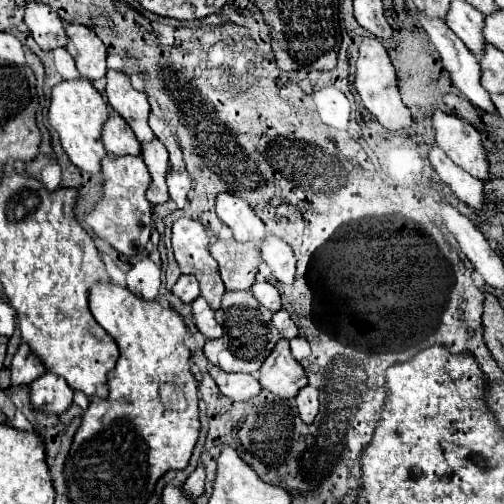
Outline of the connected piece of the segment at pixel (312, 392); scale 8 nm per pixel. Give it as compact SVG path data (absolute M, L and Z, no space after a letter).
M310 384L306 388L302 388L302 392L298 392L298 396L296 396L296 406L298 406L300 418L306 424L314 422L314 418L318 414L318 388L314 388Z

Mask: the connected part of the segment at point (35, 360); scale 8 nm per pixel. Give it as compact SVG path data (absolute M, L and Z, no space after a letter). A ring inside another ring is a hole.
M22 342L12 360L12 384L34 382L38 376L42 376L46 372L46 368L42 368L42 366L44 364L40 362L40 358L34 356L34 352L30 350L30 346L26 342Z

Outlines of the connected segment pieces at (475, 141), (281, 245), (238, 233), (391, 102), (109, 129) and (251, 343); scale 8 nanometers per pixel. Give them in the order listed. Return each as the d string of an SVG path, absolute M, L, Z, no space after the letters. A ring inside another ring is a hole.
M434 110L432 124L436 130L436 144L446 152L446 156L474 178L488 182L490 162L482 146L480 132L470 122L440 110Z
M266 236L260 244L260 250L264 262L272 268L274 276L284 286L290 286L294 282L294 272L296 272L296 258L292 248L278 236Z
M220 192L216 196L216 212L218 218L230 226L236 240L260 242L262 236L266 236L264 222L254 214L248 202L230 192Z
M374 36L364 38L360 44L360 56L356 62L356 90L360 94L362 104L376 116L376 120L388 130L406 130L412 126L410 108L402 102L398 84L396 84L396 70L388 58L386 48Z
M112 114L106 124L104 124L104 136L102 136L102 144L106 146L106 150L114 156L140 156L142 146L138 142L138 138L134 136L132 128L122 120L122 116Z
M226 290L222 304L216 310L216 320L222 324L224 334L218 340L208 340L204 344L204 354L212 364L220 366L226 372L256 372L280 340L280 332L272 324L272 312L258 304L250 290Z

